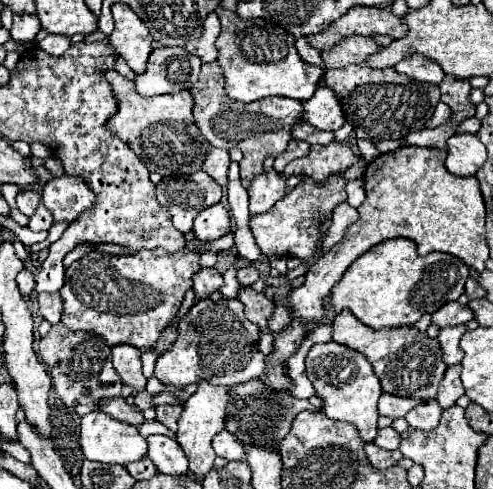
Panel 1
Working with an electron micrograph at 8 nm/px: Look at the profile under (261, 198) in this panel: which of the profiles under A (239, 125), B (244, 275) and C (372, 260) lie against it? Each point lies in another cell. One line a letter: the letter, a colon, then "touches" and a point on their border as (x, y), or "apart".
A: touches (258, 175)
B: apart
C: apart

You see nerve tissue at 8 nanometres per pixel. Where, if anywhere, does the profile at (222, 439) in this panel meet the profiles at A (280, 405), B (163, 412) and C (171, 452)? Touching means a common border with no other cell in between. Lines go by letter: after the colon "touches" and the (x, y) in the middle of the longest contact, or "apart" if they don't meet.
A: touches (236, 435)
B: apart
C: apart

